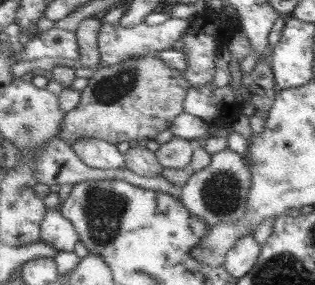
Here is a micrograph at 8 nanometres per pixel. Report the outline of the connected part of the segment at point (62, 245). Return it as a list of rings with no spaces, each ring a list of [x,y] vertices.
[[[46,210],[41,222],[41,241],[58,251],[72,251],[78,239],[73,226],[59,211]]]

